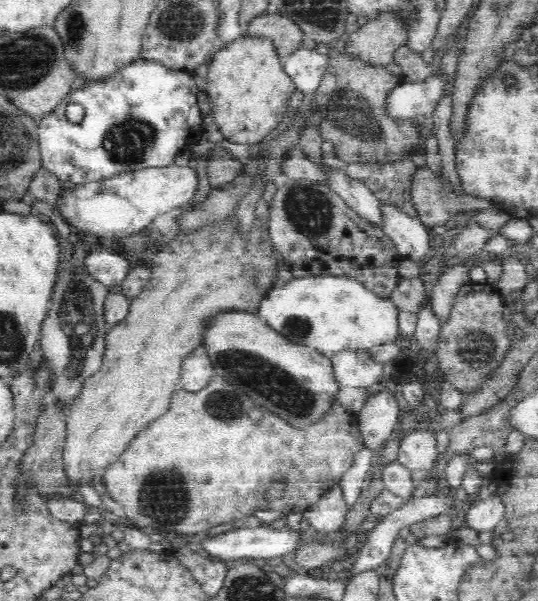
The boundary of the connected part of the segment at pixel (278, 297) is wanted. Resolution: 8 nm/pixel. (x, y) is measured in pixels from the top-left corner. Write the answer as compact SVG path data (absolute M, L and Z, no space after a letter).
M305 276L285 284L278 284L265 294L257 315L287 340L314 348L325 357L333 357L341 350L365 350L381 344L401 343L397 323L399 309L390 299L384 300L365 288L363 284L345 276Z

